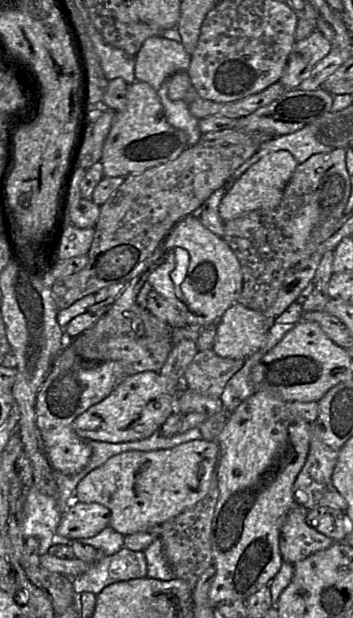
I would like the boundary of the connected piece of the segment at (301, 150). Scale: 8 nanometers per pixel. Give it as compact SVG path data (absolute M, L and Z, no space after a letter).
M306 125L299 131L274 136L263 142L254 155L233 173L232 181L237 180L250 166L271 152L279 150L289 151L299 164L314 154L327 153L335 149L331 146L322 144L318 140L316 133L317 127L315 125Z

